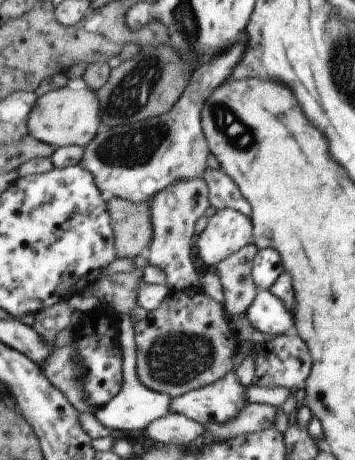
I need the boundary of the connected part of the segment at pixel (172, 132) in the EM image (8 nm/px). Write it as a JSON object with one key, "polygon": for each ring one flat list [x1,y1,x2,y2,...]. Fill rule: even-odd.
{"polygon":[[248,38,238,39,227,47,225,52,221,51,213,59,207,59,206,63,199,65,192,74,192,78,179,98,179,101,169,112,157,117,151,117,127,125,104,125,103,132,93,142,84,148,84,156,81,166,85,166,93,173,98,188,107,198,119,198,131,203,147,203,154,199,159,192,162,192,170,185,180,181,202,177,206,172,207,156,210,154,205,136,202,132,201,118,198,109,201,108,204,100,209,97,216,87,226,82,233,75,233,70,239,67,240,61,245,56]]}

